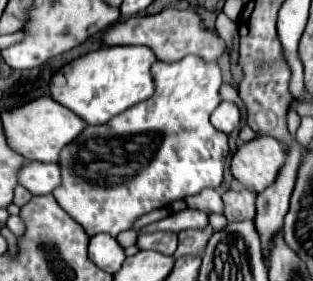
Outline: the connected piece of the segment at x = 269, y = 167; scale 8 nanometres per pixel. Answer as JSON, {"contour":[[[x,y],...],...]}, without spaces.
{"contour":[[[257,136],[237,148],[231,160],[231,174],[255,192],[263,192],[277,178],[285,162],[285,148],[271,136]]]}

